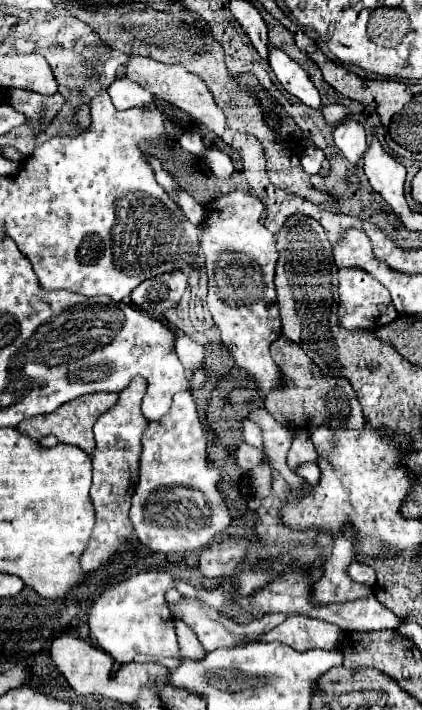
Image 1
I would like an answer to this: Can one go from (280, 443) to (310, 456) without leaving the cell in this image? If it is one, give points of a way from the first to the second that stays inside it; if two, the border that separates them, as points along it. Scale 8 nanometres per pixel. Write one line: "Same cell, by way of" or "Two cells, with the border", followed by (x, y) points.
Two cells, with the border (291, 470), (287, 464), (287, 454), (290, 450), (295, 434)

